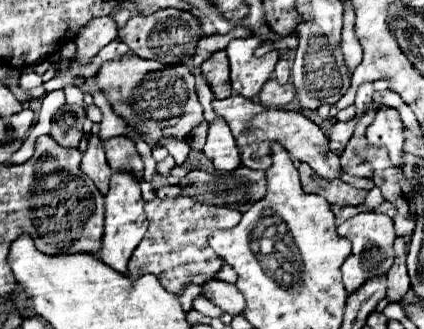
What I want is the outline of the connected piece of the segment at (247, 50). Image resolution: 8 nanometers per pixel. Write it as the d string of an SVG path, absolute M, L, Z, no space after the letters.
M235 38L225 48L229 66L231 66L231 84L233 90L245 98L253 98L259 94L261 86L279 60L279 50L269 50L265 56L257 58L255 48L261 44L259 38Z

